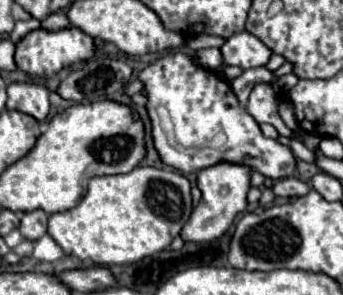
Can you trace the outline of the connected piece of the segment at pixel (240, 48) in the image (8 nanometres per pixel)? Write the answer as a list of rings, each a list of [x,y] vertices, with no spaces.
[[[249,32],[233,34],[231,38],[225,40],[225,44],[219,50],[221,50],[223,64],[215,68],[215,74],[223,74],[223,78],[227,66],[239,66],[243,70],[257,68],[257,66],[265,66],[271,56],[271,50]]]

